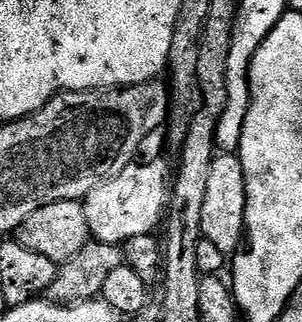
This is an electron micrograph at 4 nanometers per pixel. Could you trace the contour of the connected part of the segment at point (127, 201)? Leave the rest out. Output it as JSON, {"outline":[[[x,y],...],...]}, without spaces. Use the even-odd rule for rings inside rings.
{"outline":[[[131,163],[118,177],[98,185],[82,200],[95,242],[124,245],[134,237],[153,234],[159,223],[161,226],[170,202],[170,171],[168,175],[166,163]]]}

